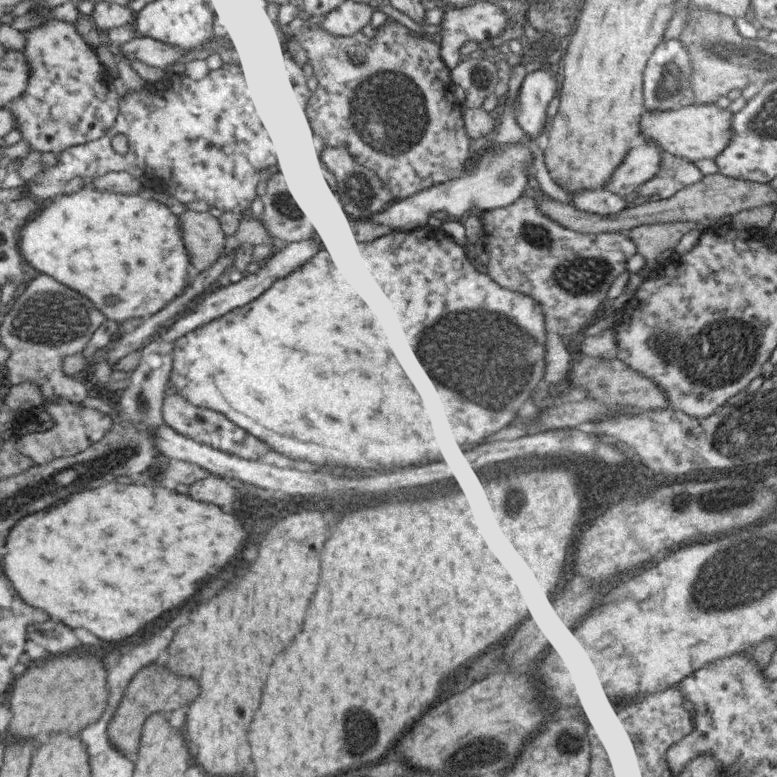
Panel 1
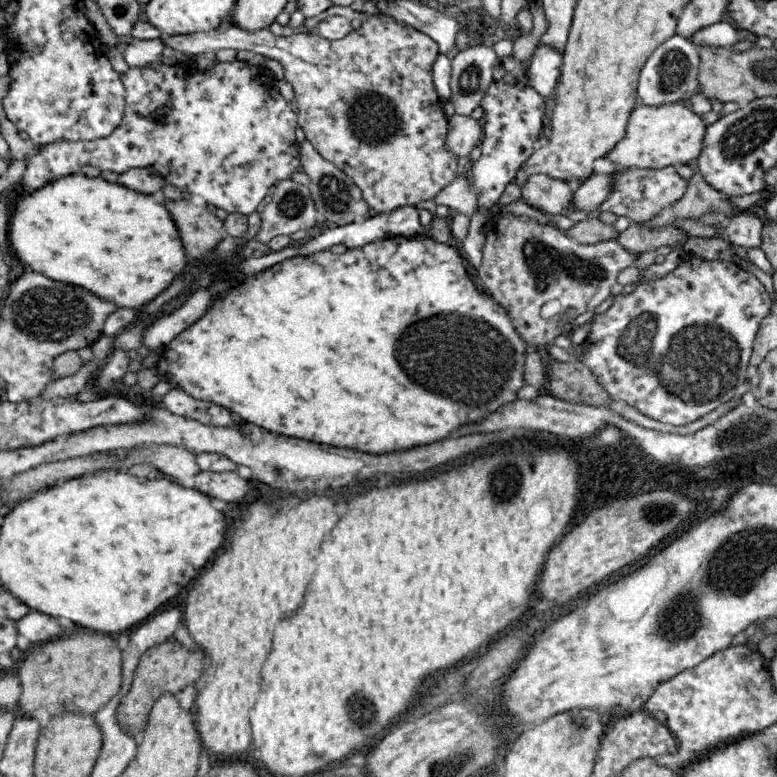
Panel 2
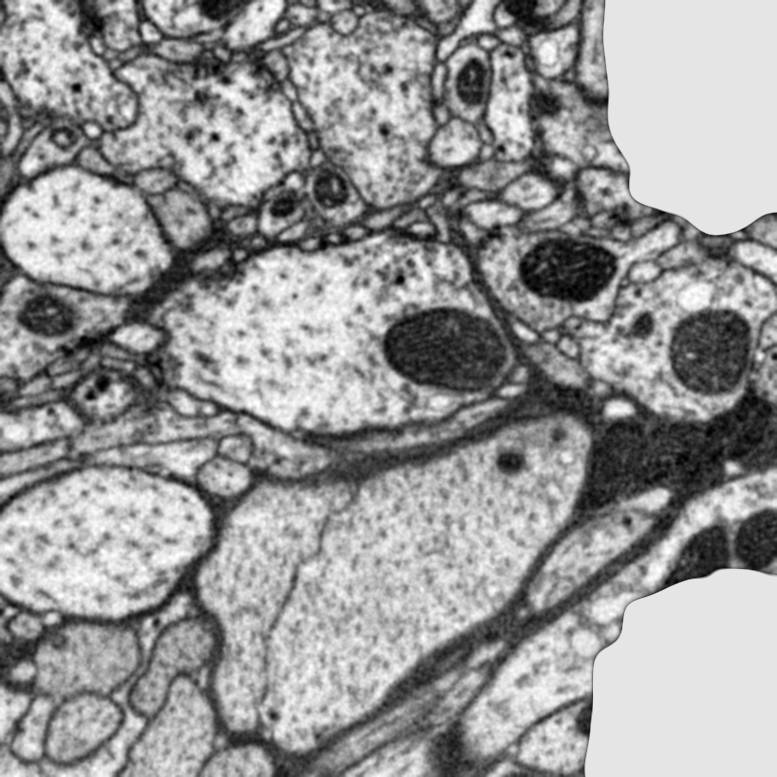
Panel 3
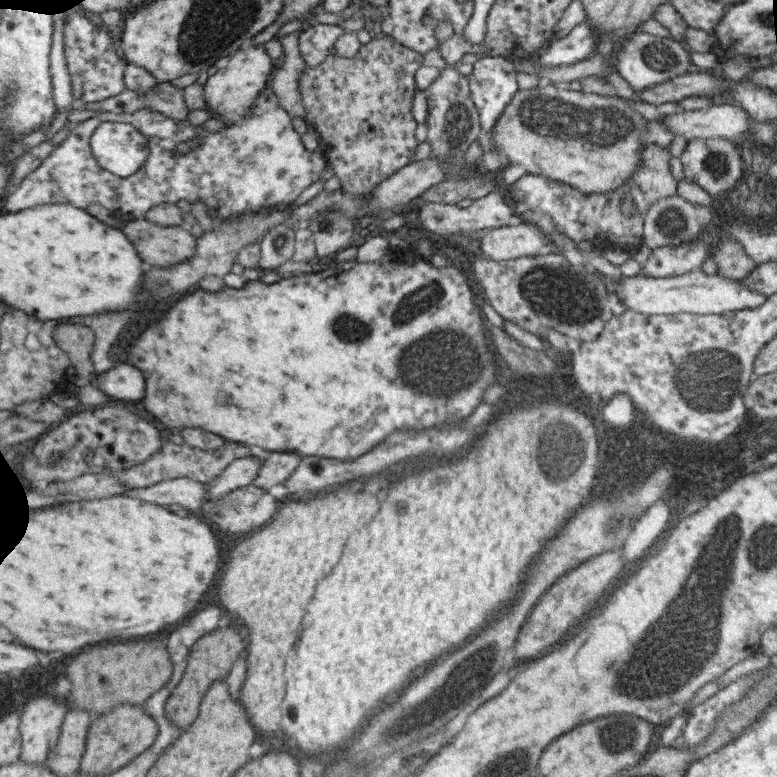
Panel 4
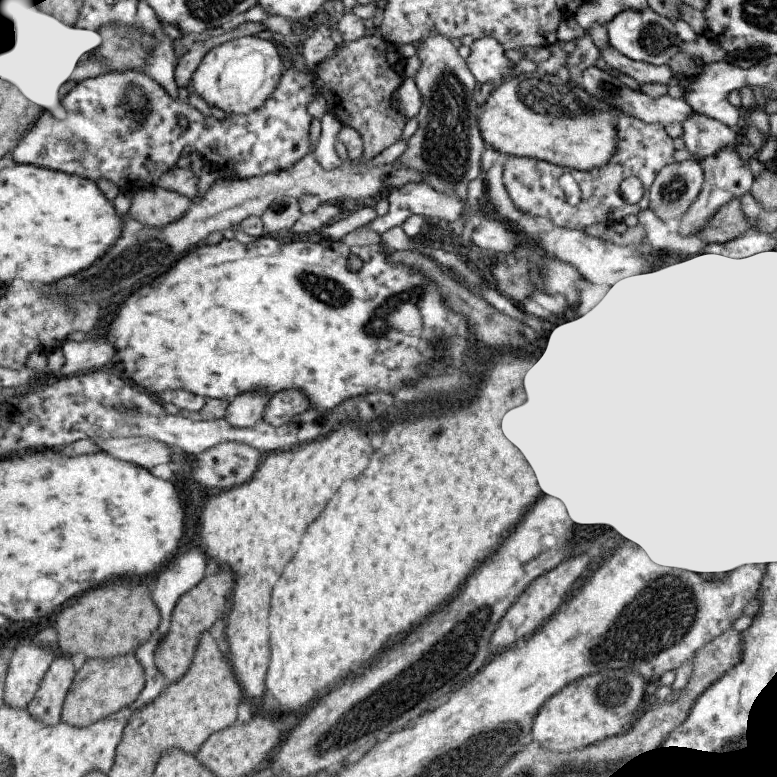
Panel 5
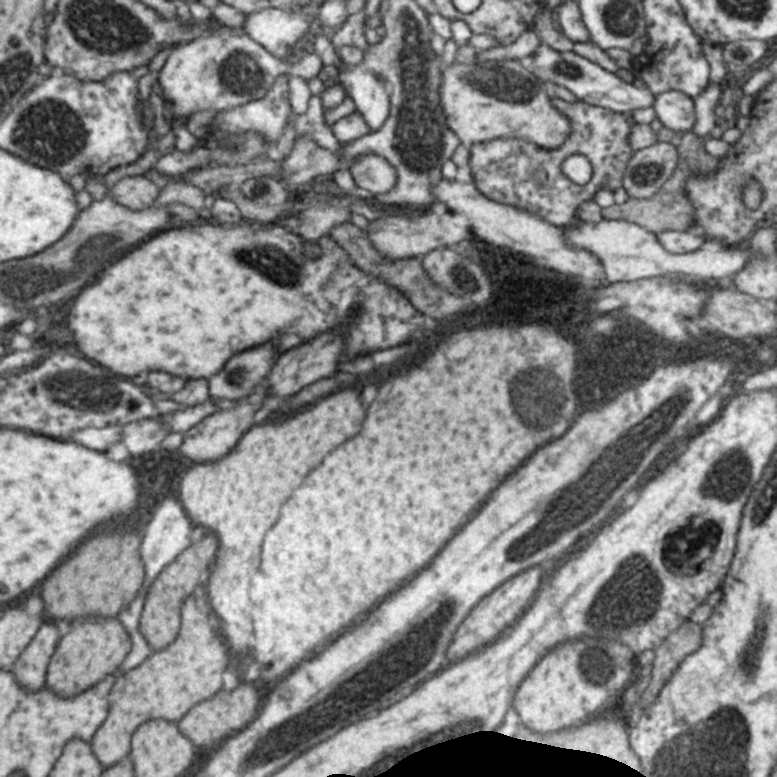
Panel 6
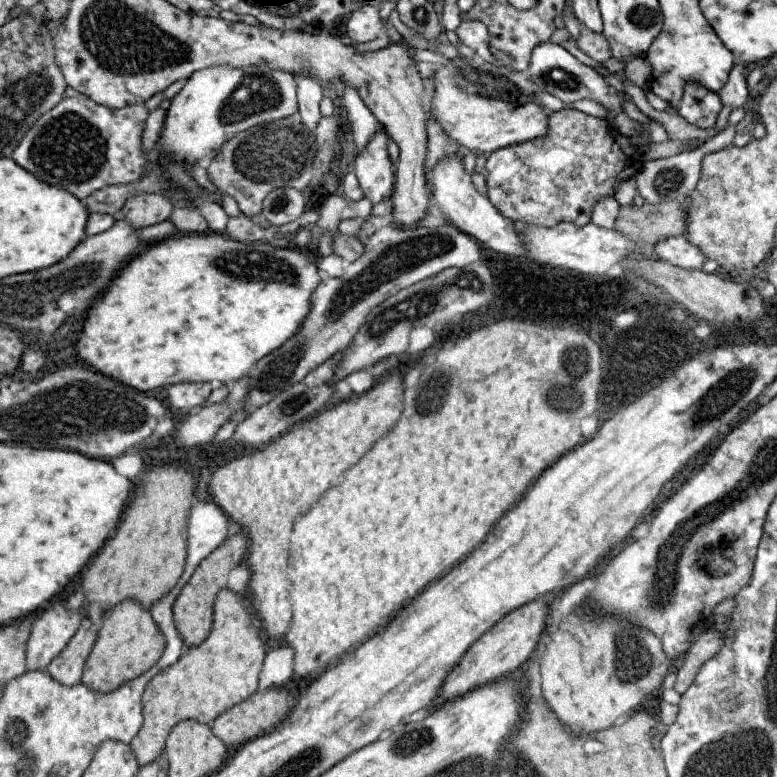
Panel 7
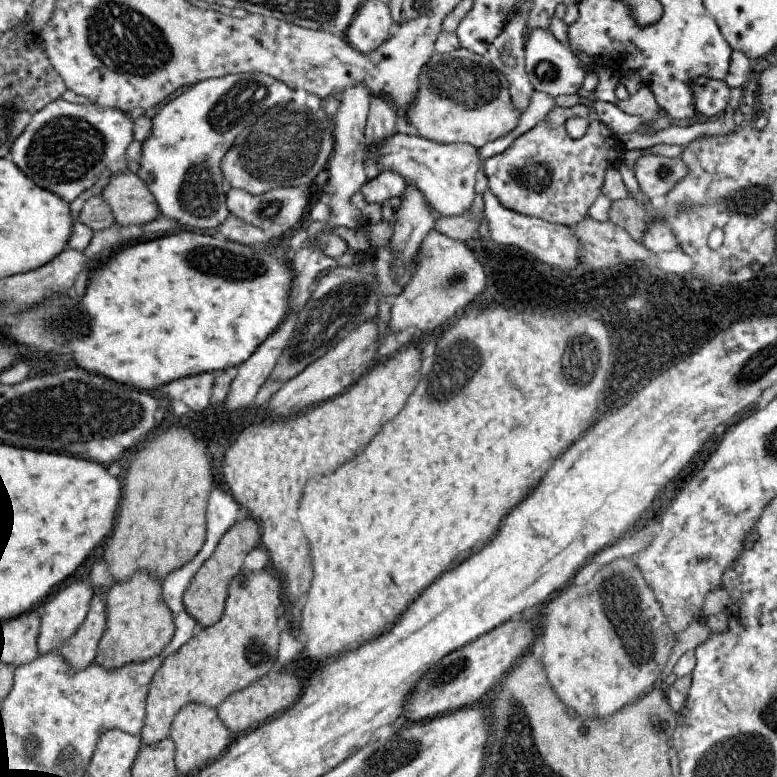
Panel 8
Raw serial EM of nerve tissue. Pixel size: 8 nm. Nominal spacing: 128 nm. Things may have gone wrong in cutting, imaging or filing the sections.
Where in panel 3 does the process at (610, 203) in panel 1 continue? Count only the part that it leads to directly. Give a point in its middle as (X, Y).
(532, 192)

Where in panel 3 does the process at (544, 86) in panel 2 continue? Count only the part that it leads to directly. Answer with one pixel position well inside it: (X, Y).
(554, 52)

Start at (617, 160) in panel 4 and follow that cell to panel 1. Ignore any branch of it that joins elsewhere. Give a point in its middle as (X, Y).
(695, 133)

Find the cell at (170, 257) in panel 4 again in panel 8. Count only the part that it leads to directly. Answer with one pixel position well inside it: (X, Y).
(132, 202)

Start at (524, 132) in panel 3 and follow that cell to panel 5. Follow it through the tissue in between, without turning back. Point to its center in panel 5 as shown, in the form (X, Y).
(487, 61)

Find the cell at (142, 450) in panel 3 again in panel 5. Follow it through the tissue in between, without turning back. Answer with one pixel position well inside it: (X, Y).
(245, 411)

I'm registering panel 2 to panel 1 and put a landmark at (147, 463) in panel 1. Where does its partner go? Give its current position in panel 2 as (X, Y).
(155, 458)

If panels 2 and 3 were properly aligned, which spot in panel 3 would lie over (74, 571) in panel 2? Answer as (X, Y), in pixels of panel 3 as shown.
(80, 570)

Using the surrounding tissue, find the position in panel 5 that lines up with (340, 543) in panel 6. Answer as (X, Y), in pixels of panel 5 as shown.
(365, 557)

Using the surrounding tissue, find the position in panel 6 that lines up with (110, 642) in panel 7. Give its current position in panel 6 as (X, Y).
(84, 627)

